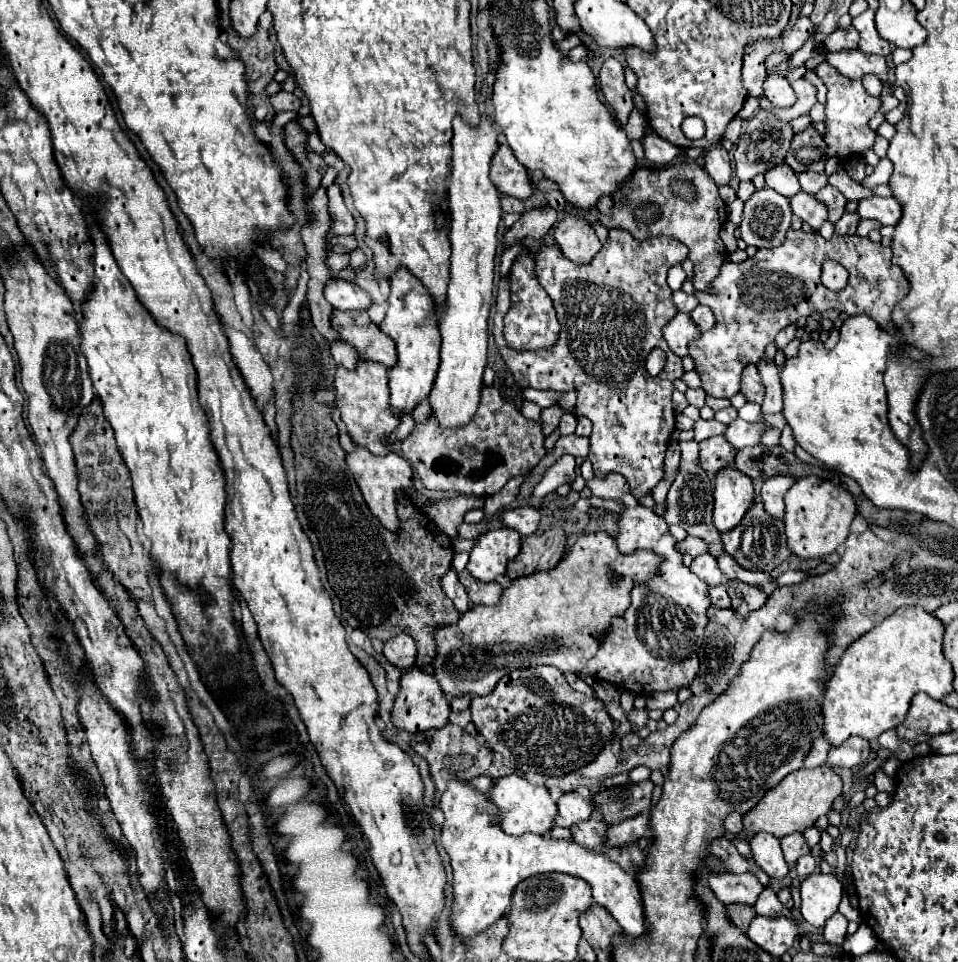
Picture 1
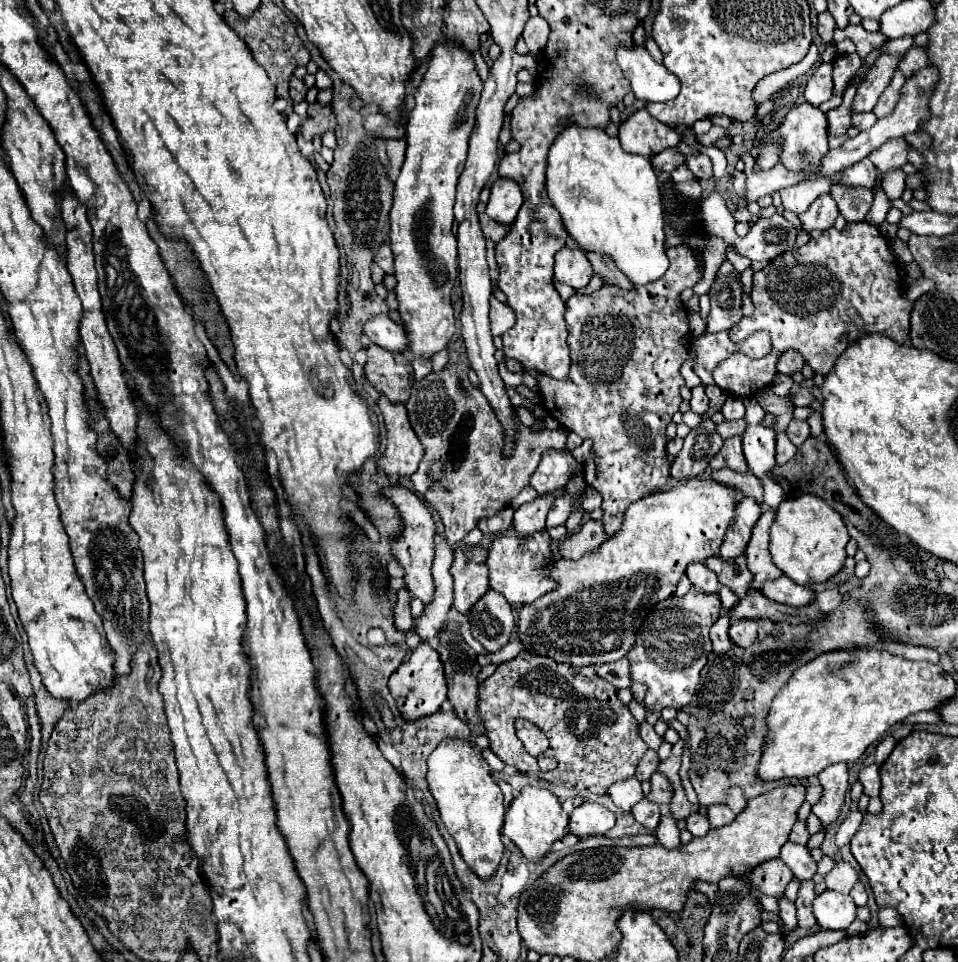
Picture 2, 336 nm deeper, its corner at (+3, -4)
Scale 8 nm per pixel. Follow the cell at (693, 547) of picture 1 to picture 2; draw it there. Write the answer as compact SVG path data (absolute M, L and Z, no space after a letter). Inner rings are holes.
M692 478L678 482L666 492L656 492L630 504L620 530L610 536L598 550L586 552L580 560L558 560L544 566L544 574L558 586L536 602L524 604L524 608L518 610L516 634L524 644L524 650L544 654L554 662L570 664L572 668L616 662L626 656L636 640L636 632L642 624L642 614L646 618L654 604L676 594L676 584L690 562L704 562L708 556L718 554L728 524L734 518L736 500L738 492L732 488L716 480Z

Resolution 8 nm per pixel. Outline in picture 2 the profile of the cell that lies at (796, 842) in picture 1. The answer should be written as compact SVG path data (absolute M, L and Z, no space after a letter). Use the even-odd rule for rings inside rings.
M776 858L776 860L766 860L764 864L758 864L754 870L736 878L744 878L754 890L778 898L784 894L786 884L792 880L792 870L780 858Z

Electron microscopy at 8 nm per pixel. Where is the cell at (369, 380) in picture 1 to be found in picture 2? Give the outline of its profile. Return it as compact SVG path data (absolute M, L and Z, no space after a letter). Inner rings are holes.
M380 396L378 408L388 430L388 446L378 464L388 476L412 476L424 452L420 440L416 440L416 434L412 432L406 408L404 404L392 404L386 396Z

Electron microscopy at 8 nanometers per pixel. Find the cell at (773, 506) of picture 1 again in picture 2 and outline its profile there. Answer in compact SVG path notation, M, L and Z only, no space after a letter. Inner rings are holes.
M764 510L752 530L752 538L746 548L748 568L754 574L752 588L760 588L766 580L776 580L782 574L780 568L776 568L776 564L772 562L772 556L768 552L768 542L770 542L768 530L772 526L772 520L774 520L774 510Z

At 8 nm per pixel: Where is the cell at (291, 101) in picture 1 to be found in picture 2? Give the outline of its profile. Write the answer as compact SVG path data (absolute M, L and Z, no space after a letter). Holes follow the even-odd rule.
M292 76L292 80L290 80L290 98L298 104L306 98L306 92L308 92L308 88L304 86L304 82L298 80L296 76Z

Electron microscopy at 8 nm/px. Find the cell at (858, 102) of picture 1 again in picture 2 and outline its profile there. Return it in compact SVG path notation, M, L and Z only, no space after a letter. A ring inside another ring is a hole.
M880 56L876 60L876 64L868 70L866 78L862 80L862 84L856 90L856 98L852 102L852 112L870 112L876 104L876 100L880 98L880 94L884 92L884 88L888 86L888 80L892 78L892 72L898 66L896 56Z

